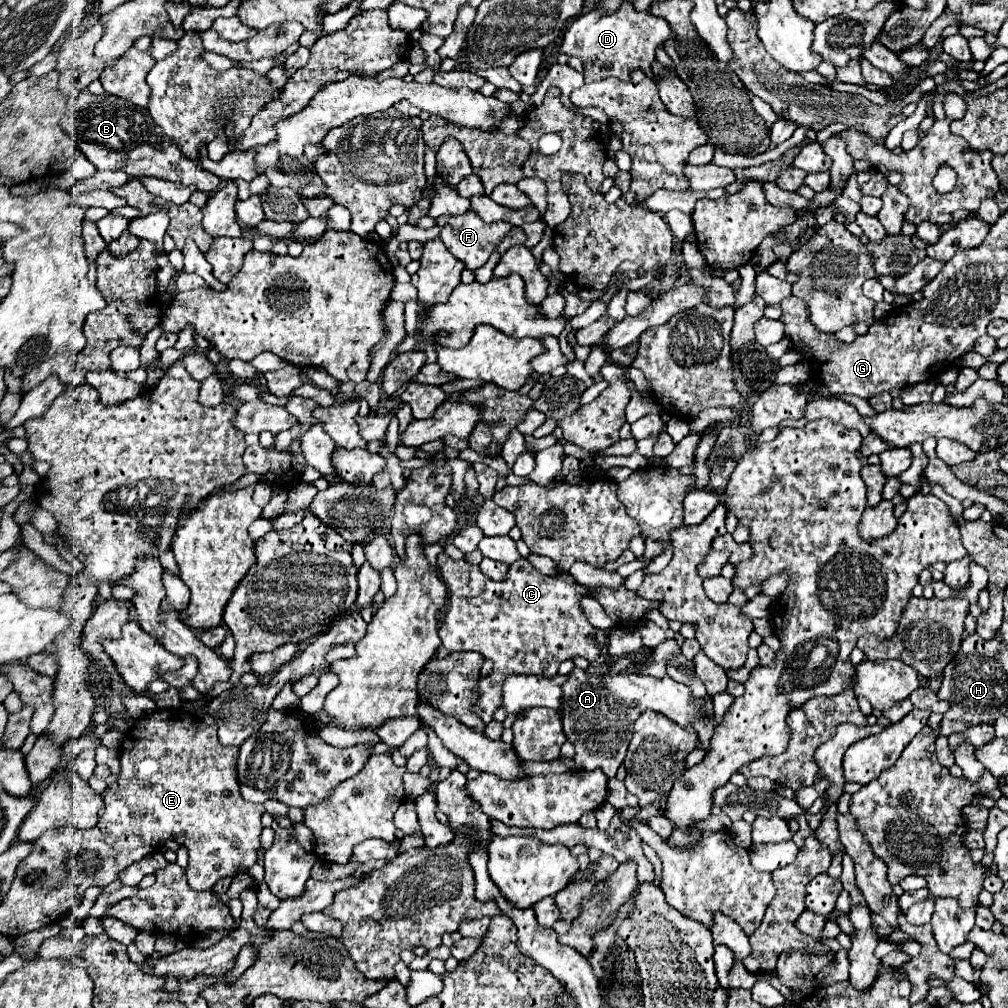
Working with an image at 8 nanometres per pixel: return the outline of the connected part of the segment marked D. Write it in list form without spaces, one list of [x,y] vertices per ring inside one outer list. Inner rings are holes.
[[[624,3],[614,13],[602,15],[598,9],[594,9],[576,17],[564,33],[560,53],[582,59],[586,81],[598,81],[606,77],[630,79],[630,75],[636,69],[642,69],[646,75],[650,75],[650,79],[658,81],[658,77],[652,71],[652,63],[656,61],[656,49],[662,47],[666,39],[673,37],[670,23],[666,23],[662,17],[654,17],[648,11],[640,13],[634,9],[634,5]],[[640,61],[642,61],[642,67],[640,67]]]

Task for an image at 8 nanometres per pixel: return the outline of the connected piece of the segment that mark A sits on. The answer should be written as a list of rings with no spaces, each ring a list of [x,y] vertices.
[[[582,669],[570,671],[570,681],[564,683],[564,733],[570,743],[576,747],[574,763],[576,769],[592,771],[602,767],[608,777],[616,775],[616,769],[622,765],[628,743],[634,733],[634,721],[646,709],[658,711],[682,727],[690,727],[698,715],[714,717],[712,695],[706,695],[702,703],[694,703],[690,687],[678,683],[670,677],[656,679],[646,675],[588,675]]]

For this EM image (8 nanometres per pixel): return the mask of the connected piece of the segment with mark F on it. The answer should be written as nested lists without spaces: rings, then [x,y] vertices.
[[[474,211],[452,217],[440,231],[448,251],[466,263],[466,269],[482,267],[502,237],[510,231],[510,223],[484,223]]]

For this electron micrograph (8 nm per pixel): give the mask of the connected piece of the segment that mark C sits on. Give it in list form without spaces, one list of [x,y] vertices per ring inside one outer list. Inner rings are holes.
[[[446,553],[438,555],[438,571],[440,577],[448,589],[448,601],[440,619],[440,639],[442,645],[436,651],[436,657],[446,657],[454,651],[480,651],[484,659],[490,659],[494,663],[494,671],[488,677],[482,677],[482,683],[478,687],[480,701],[474,705],[474,711],[484,723],[490,723],[494,719],[494,711],[502,707],[502,683],[510,675],[544,675],[554,677],[558,673],[558,667],[564,659],[570,657],[584,657],[588,661],[594,661],[600,655],[600,649],[594,641],[594,627],[586,621],[580,597],[588,593],[586,587],[576,585],[574,577],[568,573],[550,577],[538,573],[526,559],[518,559],[510,565],[504,581],[492,581],[486,577],[478,565],[472,565],[464,559],[454,561]]]

